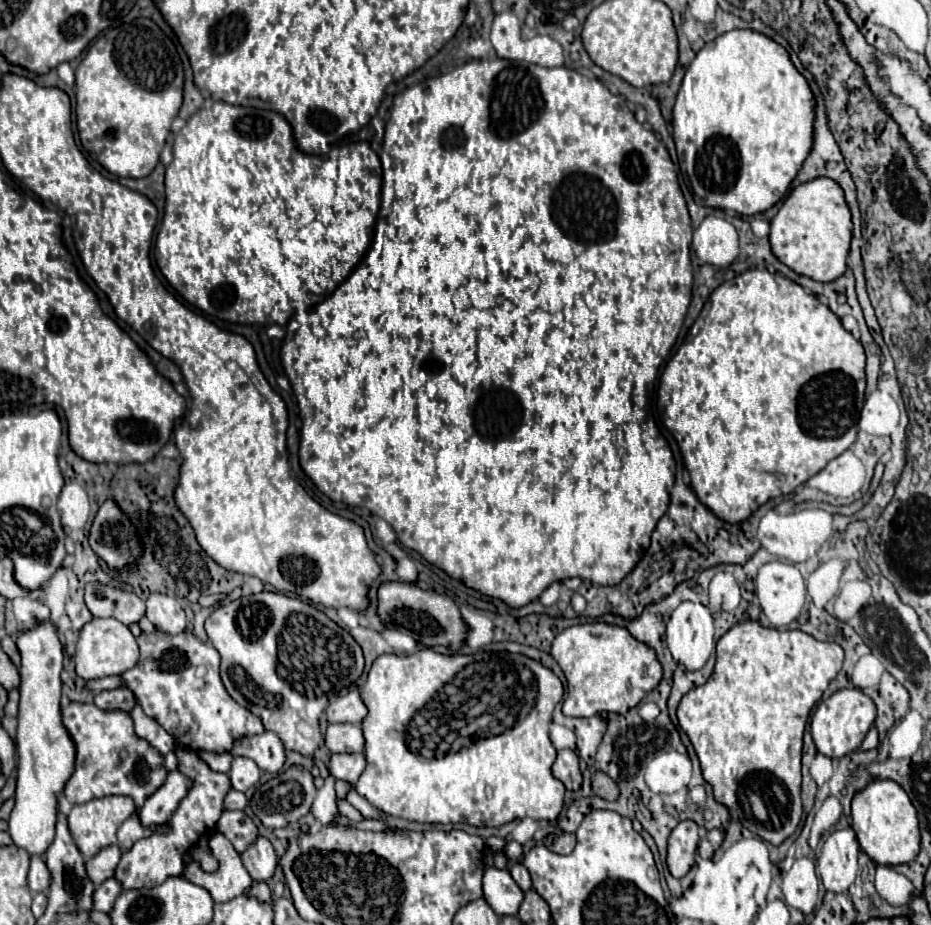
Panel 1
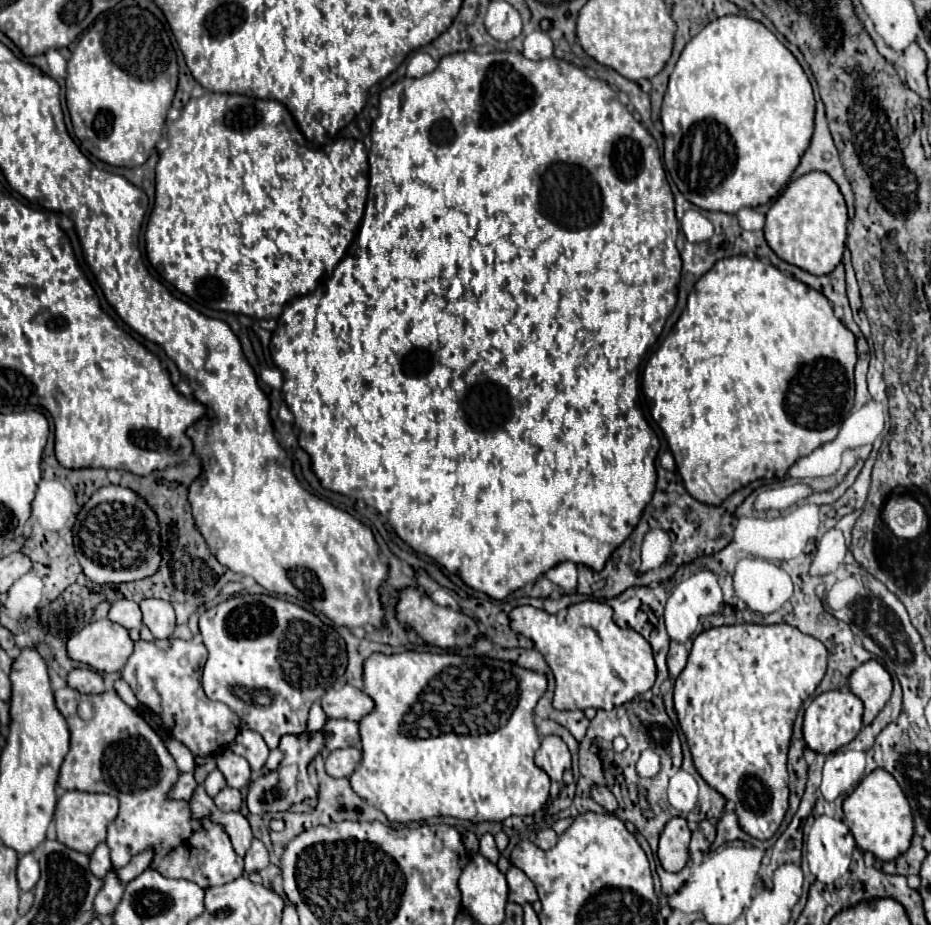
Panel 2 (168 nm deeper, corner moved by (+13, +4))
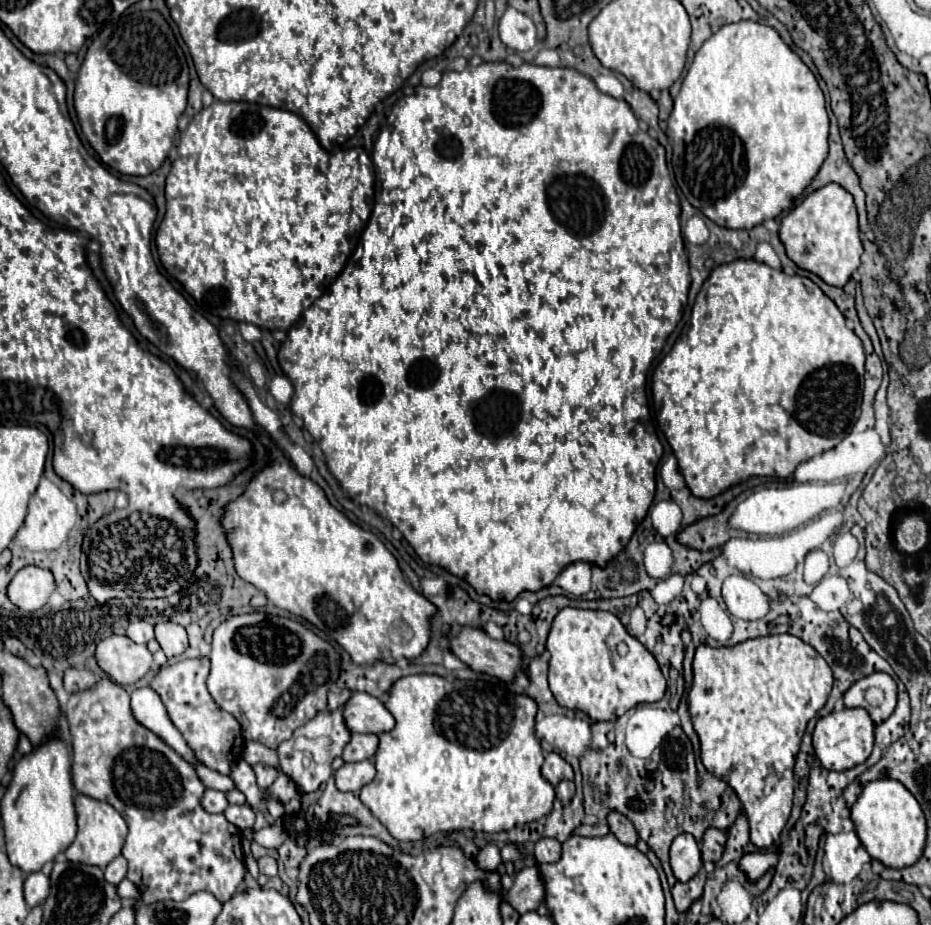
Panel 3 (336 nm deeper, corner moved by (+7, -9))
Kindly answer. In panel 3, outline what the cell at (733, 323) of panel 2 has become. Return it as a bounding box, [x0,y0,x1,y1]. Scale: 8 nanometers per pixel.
[653,259,865,497]

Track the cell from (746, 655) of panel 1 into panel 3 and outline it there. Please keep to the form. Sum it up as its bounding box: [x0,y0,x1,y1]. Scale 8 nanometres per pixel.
[689,635,833,849]

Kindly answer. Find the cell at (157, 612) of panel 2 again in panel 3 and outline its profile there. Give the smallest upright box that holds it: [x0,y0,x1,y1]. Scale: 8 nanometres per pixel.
[155,621,189,659]

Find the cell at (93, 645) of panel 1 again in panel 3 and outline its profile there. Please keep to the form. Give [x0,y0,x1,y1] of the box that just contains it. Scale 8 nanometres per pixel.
[97,635,153,685]

